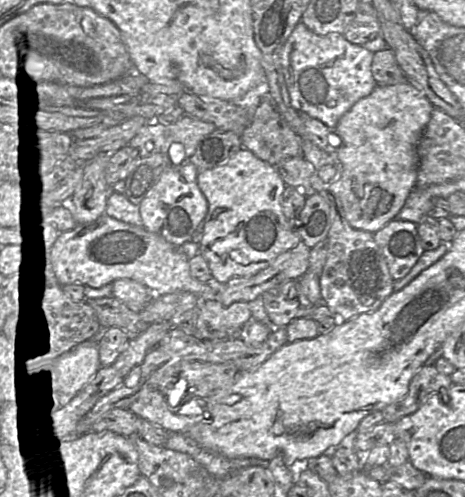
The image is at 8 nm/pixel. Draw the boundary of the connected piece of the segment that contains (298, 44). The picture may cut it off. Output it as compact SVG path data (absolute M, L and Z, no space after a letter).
M300 21L280 56L292 106L301 114L335 128L341 116L377 86L371 71L373 56L372 51L350 42L343 34L318 35Z

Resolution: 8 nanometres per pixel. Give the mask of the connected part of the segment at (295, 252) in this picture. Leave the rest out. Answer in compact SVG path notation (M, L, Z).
M300 242L293 249L276 256L267 268L257 274L229 280L218 301L223 306L234 302L248 303L285 281L298 280L308 271L309 255L310 248Z

